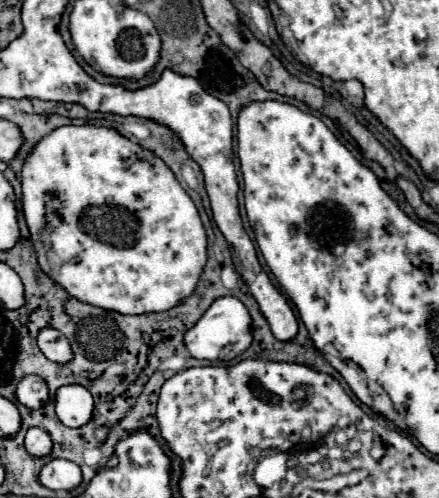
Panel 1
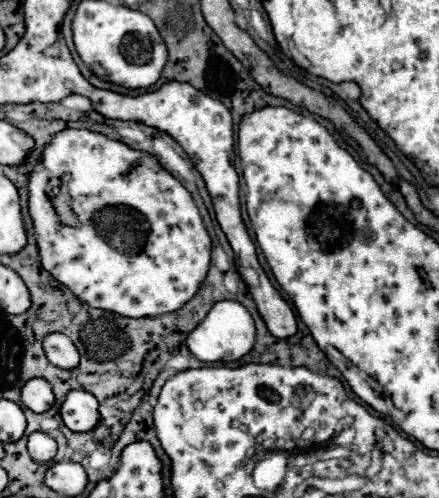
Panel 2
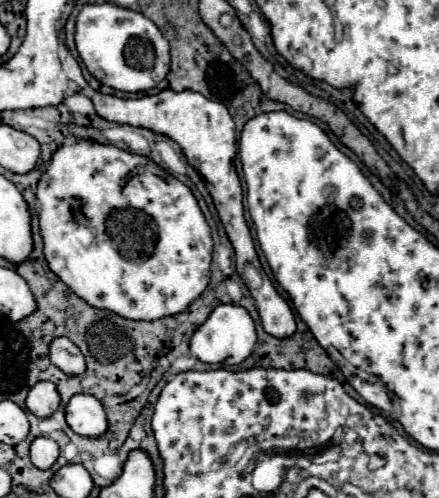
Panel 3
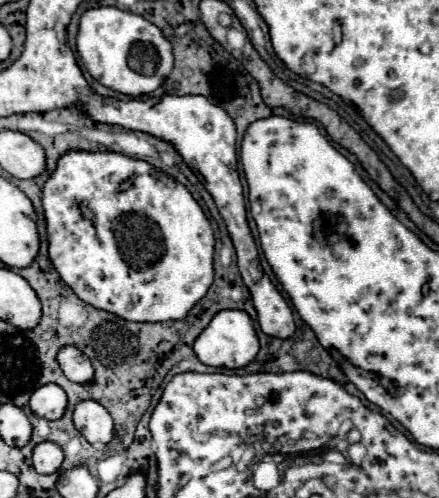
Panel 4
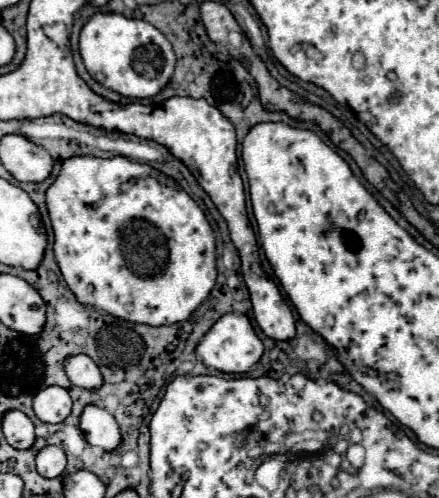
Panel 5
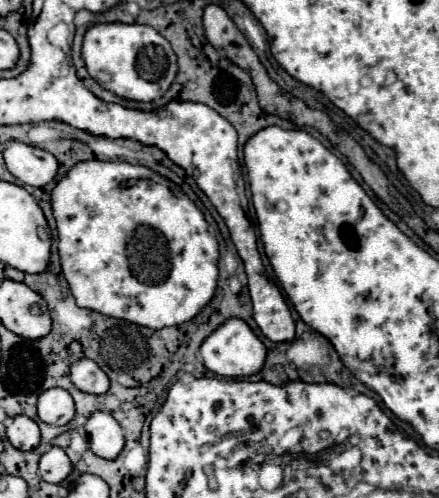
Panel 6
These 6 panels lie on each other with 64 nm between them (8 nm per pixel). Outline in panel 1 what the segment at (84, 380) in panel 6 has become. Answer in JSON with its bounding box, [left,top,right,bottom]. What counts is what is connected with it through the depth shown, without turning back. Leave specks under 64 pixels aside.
[38,328,74,364]

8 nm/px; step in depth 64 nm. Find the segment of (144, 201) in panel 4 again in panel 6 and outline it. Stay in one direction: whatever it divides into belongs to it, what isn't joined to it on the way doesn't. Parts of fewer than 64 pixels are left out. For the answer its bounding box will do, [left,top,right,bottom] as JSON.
[52,160,218,330]

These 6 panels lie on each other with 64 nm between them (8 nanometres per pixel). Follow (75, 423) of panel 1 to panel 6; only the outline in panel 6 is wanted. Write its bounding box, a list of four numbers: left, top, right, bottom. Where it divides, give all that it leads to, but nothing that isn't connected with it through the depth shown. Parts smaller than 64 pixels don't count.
[86,412,124,460]

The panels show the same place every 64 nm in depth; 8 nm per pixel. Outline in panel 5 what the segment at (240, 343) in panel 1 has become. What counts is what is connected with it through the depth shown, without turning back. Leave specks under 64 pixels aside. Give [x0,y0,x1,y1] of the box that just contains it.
[196,314,264,374]

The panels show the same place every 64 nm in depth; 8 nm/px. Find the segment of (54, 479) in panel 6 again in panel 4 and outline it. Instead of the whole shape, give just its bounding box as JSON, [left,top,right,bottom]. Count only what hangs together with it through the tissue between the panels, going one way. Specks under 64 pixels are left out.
[34,442,64,474]

